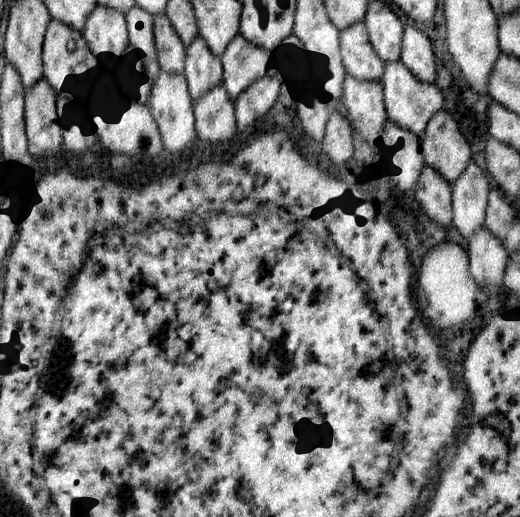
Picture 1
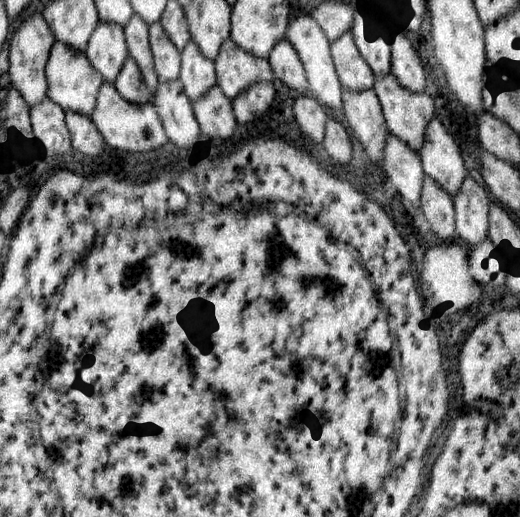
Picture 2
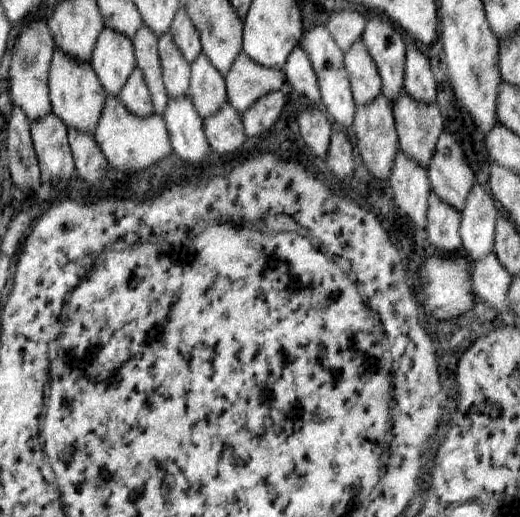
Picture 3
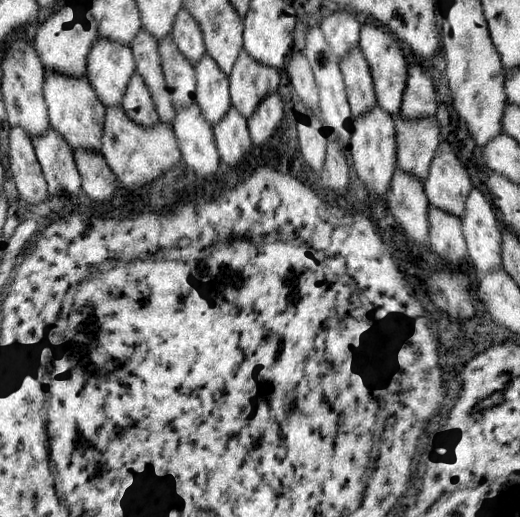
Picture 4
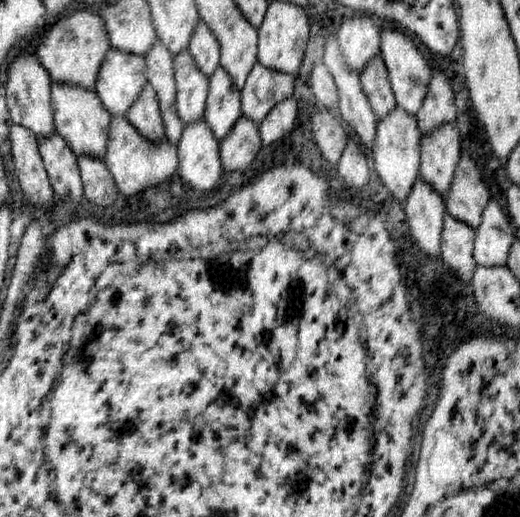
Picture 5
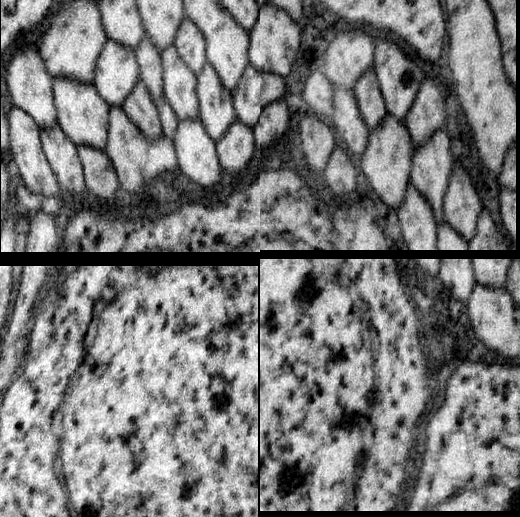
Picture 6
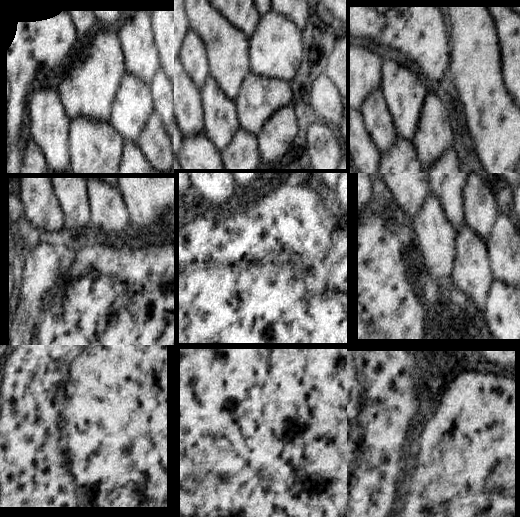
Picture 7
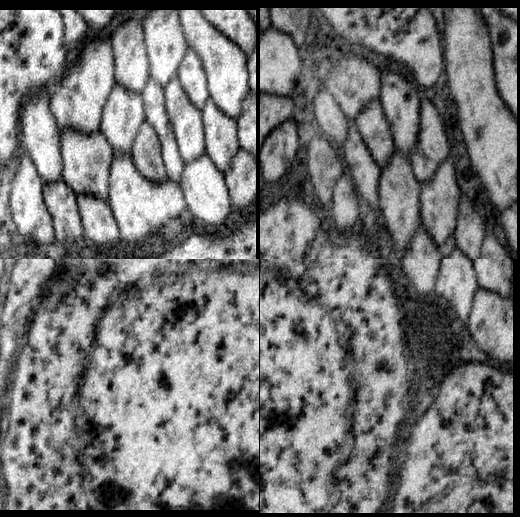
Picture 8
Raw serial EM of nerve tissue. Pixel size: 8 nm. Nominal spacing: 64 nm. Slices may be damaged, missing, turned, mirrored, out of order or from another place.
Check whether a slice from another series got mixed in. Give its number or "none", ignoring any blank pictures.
none

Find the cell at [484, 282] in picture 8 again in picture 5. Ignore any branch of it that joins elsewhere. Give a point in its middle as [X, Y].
[494, 235]

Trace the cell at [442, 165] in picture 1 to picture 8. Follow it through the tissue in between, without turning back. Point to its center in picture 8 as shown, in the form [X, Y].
[469, 232]

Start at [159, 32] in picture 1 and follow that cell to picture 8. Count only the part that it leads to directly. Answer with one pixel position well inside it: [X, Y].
[186, 120]

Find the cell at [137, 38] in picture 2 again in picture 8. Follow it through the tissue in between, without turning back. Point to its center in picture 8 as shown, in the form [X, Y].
[153, 97]

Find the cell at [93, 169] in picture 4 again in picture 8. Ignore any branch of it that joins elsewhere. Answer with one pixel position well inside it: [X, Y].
[99, 224]

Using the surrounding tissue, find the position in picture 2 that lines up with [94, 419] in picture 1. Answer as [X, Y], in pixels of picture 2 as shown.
[90, 415]

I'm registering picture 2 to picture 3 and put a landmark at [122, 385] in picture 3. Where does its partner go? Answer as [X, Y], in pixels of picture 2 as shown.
[119, 383]

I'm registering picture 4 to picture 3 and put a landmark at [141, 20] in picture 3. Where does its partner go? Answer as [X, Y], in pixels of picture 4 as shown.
[136, 18]

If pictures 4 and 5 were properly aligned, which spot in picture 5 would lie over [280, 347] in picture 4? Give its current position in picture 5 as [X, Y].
[283, 361]

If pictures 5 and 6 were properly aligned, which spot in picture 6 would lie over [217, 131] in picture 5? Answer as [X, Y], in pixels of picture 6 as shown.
[208, 121]

